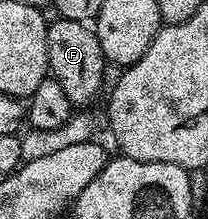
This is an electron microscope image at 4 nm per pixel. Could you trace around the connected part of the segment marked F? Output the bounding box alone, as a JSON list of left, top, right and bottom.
[45,16,106,107]

